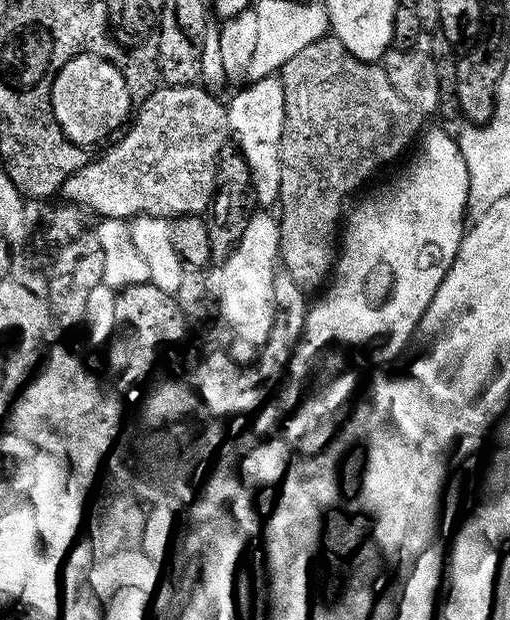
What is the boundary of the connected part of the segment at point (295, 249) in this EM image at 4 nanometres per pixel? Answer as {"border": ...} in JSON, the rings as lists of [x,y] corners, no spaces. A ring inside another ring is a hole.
{"border":[[[324,38],[313,42],[309,46],[305,46],[305,50],[297,50],[297,54],[293,54],[293,58],[289,58],[289,62],[283,64],[277,75],[285,94],[285,126],[283,127],[281,142],[279,143],[281,186],[279,187],[279,199],[277,201],[277,209],[279,208],[277,219],[279,221],[280,265],[284,273],[291,277],[293,282],[297,283],[299,289],[308,294],[313,294],[313,291],[317,288],[320,287],[319,289],[322,289],[326,285],[328,278],[334,271],[334,264],[339,249],[339,231],[341,221],[345,216],[345,205],[360,191],[358,188],[378,168],[383,168],[386,164],[393,163],[411,143],[413,143],[412,145],[416,143],[417,137],[421,132],[421,127],[419,128],[421,114],[416,108],[409,106],[409,102],[405,102],[405,98],[401,98],[401,94],[397,94],[397,90],[393,90],[393,86],[389,82],[389,74],[383,69],[382,63],[357,59],[353,54],[349,54],[349,50],[345,50],[345,46],[340,40],[334,38]]]}

